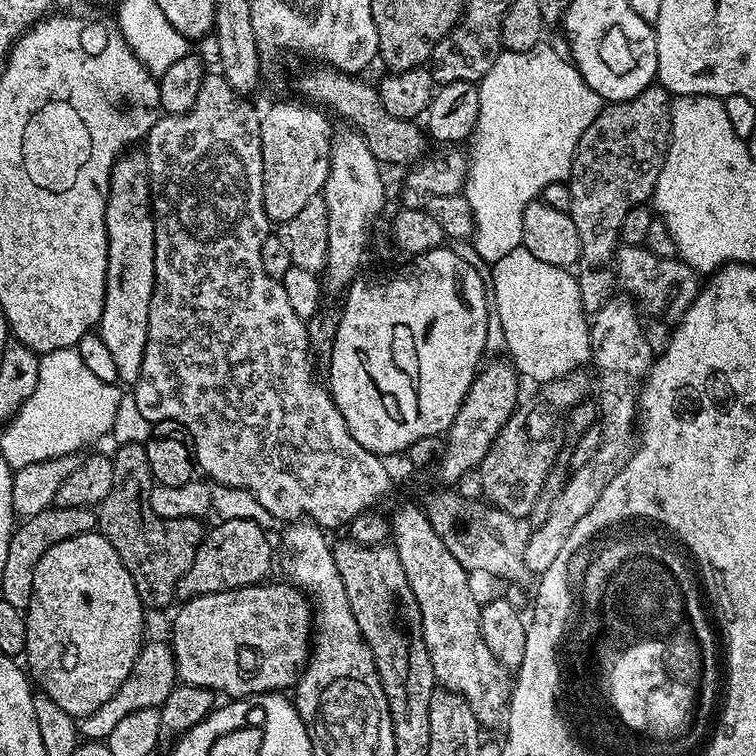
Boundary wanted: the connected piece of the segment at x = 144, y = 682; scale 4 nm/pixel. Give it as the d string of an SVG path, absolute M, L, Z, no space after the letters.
M150 640L141 647L126 682L122 682L122 686L118 686L114 698L102 702L102 706L98 706L98 710L94 710L94 714L79 717L78 731L85 741L106 741L111 731L114 730L114 726L117 726L122 718L136 710L159 709L160 705L166 702L166 698L170 698L170 690L177 688L176 659L172 653L171 643L164 641L163 644L160 640Z

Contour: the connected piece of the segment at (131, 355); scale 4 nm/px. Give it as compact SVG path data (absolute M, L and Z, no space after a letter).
M128 150L116 161L108 183L106 202L108 265L104 309L98 333L114 358L121 385L135 385L140 379L142 354L146 350L146 330L150 318L150 298L154 290L154 218L152 216L152 183L148 173L148 154Z

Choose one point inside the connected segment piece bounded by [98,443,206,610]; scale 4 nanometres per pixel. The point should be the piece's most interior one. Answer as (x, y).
(156, 552)

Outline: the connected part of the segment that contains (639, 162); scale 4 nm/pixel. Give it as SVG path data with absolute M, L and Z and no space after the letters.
M612 102L604 106L598 116L582 134L580 145L573 155L571 175L566 183L570 192L570 206L567 210L578 230L580 259L575 269L578 293L585 313L594 314L602 310L607 300L613 299L612 288L617 287L616 270L613 267L616 249L620 247L620 231L623 218L630 210L647 205L653 199L655 184L662 170L664 156L668 153L669 132L672 129L669 105L640 104L644 102Z

